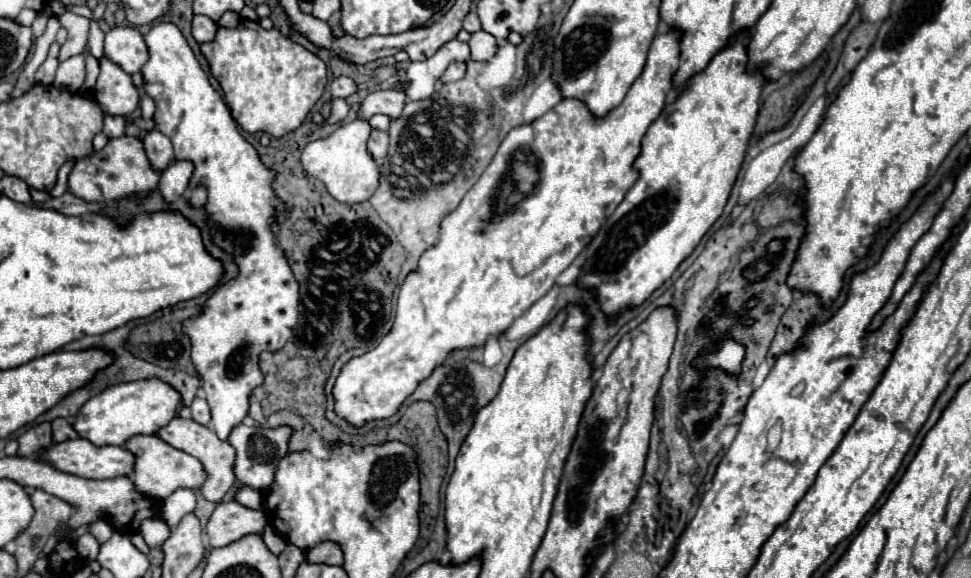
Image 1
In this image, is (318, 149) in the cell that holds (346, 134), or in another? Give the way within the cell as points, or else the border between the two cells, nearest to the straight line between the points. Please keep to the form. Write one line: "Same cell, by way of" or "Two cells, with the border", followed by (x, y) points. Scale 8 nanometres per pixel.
Same cell, by way of (336, 153)

